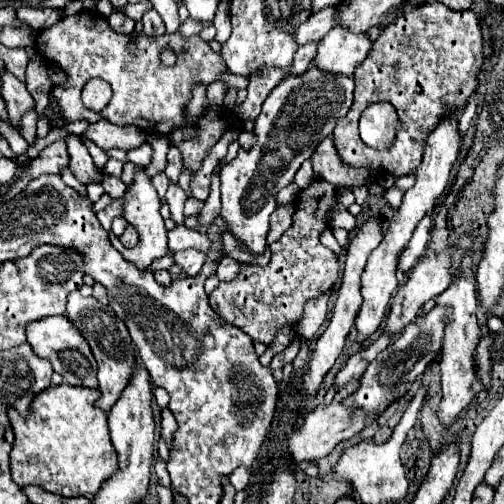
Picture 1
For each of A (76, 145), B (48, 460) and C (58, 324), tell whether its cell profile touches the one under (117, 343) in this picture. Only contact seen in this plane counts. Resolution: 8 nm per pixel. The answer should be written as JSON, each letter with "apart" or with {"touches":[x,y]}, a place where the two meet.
{"A":"apart","B":{"touches":[96,400]},"C":{"touches":[88,345]}}

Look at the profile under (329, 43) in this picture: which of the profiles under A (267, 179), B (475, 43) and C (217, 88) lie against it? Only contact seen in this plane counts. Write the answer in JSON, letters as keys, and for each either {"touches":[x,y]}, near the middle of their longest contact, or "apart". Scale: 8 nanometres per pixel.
{"A":{"touches":[332,72]},"B":{"touches":[364,60]},"C":"apart"}

